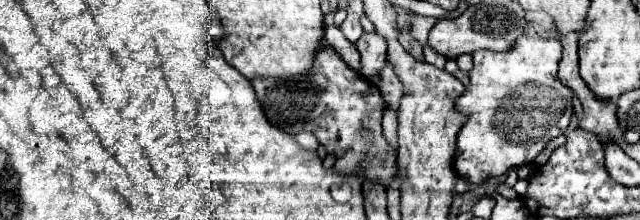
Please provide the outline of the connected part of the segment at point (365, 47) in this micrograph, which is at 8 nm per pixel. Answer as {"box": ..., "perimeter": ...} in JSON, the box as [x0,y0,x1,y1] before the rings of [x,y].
{"box":[357,32,387,76],"perimeter":[[[363,32],[363,36],[357,40],[357,50],[361,54],[361,74],[373,76],[379,74],[385,60],[387,60],[387,42],[375,34],[375,32]]]}

